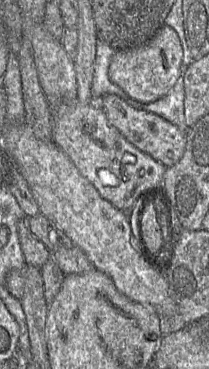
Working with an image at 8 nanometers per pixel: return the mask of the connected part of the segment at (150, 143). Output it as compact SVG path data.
M114 94L103 96L98 101L110 124L139 150L149 154L166 167L175 165L182 158L186 147L186 133L163 117L144 110L138 110Z

